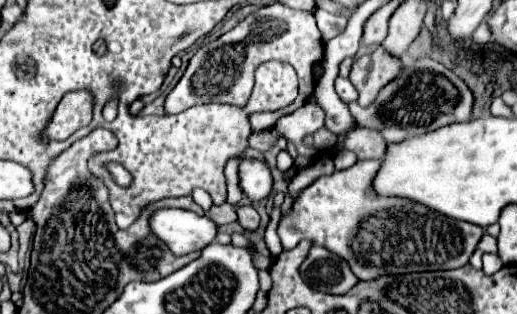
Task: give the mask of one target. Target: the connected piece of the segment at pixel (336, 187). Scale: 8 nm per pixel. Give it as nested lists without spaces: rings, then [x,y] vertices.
[[[361,160],[347,170],[321,176],[317,182],[309,184],[301,194],[297,194],[293,206],[281,216],[277,226],[283,248],[295,248],[303,238],[307,238],[313,244],[321,244],[323,248],[329,248],[329,252],[347,260],[351,272],[359,280],[367,282],[381,276],[453,270],[465,266],[483,236],[483,228],[447,218],[417,202],[411,208],[411,200],[405,198],[379,196],[371,186],[379,166],[379,160]]]

